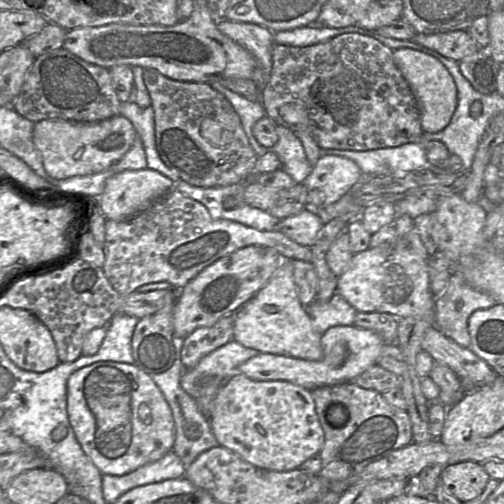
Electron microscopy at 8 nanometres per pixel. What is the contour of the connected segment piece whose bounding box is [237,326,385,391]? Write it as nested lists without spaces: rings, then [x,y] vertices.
[[[334,326],[321,336],[323,357],[320,360],[305,360],[270,353],[259,353],[243,362],[238,367],[237,372],[259,381],[288,381],[311,391],[322,386],[350,382],[377,363],[384,344],[383,339],[372,330],[356,326]]]

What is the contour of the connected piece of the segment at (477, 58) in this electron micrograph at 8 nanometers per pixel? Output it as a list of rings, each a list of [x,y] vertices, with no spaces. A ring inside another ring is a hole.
[[[480,49],[476,54],[459,61],[458,66],[475,90],[482,94],[495,91],[500,64],[493,60],[487,49]]]

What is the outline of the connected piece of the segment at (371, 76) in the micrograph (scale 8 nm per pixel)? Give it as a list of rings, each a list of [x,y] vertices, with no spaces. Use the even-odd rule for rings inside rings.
[[[346,33],[307,47],[275,43],[270,78],[261,92],[261,102],[266,115],[275,125],[293,133],[309,134],[320,148],[367,151],[418,143],[431,164],[442,169],[448,168],[450,153],[446,146],[439,141],[426,141],[423,138],[419,108],[393,60],[393,51],[375,38]]]

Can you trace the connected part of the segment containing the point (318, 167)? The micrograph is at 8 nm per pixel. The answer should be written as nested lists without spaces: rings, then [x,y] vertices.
[[[325,155],[318,159],[302,183],[308,192],[308,207],[317,209],[335,203],[363,178],[359,166],[342,156]]]

